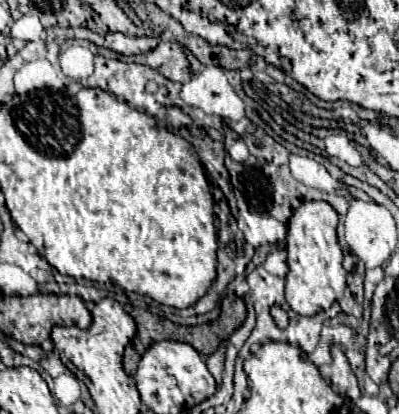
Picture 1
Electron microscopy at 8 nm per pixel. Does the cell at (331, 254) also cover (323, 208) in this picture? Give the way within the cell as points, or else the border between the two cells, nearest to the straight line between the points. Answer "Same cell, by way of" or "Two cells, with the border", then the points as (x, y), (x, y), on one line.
Same cell, by way of (330, 254), (319, 238)

